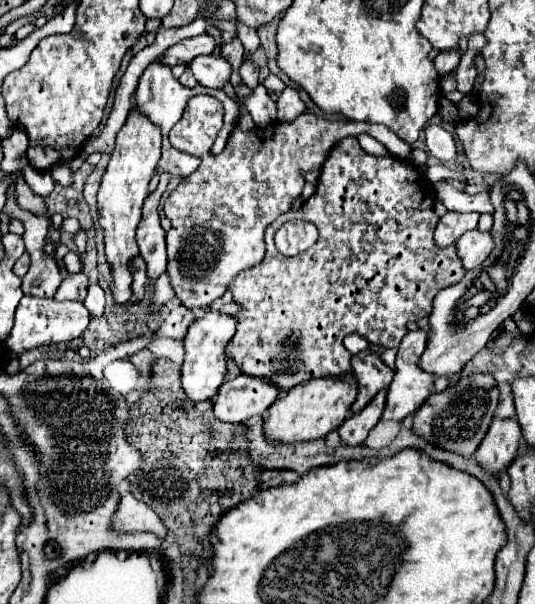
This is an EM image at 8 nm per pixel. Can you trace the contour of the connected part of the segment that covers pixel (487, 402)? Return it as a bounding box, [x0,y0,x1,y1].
[414,374,498,456]

